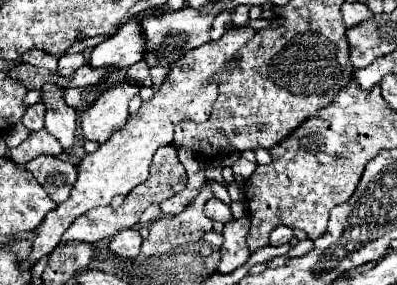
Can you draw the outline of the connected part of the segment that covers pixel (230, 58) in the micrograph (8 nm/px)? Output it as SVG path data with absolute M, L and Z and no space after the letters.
M231 27L221 35L221 39L209 41L199 49L191 49L191 53L185 53L171 67L161 91L155 93L151 101L143 103L137 115L129 117L125 127L115 131L95 153L89 153L81 159L81 163L77 165L79 177L71 189L69 199L57 205L57 209L53 209L51 213L47 213L43 223L37 227L37 239L33 241L33 251L29 259L23 263L23 267L31 267L43 255L51 253L61 241L61 235L79 215L87 213L93 207L109 205L109 201L115 195L127 195L133 187L147 181L155 151L163 145L171 145L173 129L177 123L181 121L203 123L209 119L211 105L217 99L217 87L219 87L219 83L213 81L213 75L217 75L223 69L231 71L231 65L235 65L237 51L243 45L247 45L247 41L251 41L255 33L257 31L253 27Z

